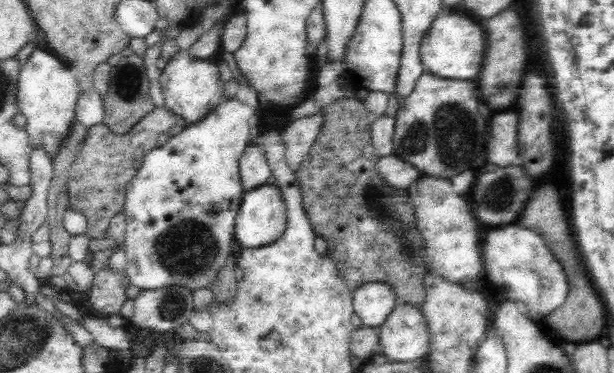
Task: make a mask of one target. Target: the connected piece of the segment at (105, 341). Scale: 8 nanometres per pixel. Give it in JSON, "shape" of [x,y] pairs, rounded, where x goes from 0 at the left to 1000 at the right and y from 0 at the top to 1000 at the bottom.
{"shape":[[[138,845],[125,858],[125,866],[135,874],[151,901],[151,914],[158,917],[164,930],[173,930],[176,938],[210,938],[213,912],[207,906],[207,887],[197,877],[181,879],[171,853],[161,855],[158,845]]]}

